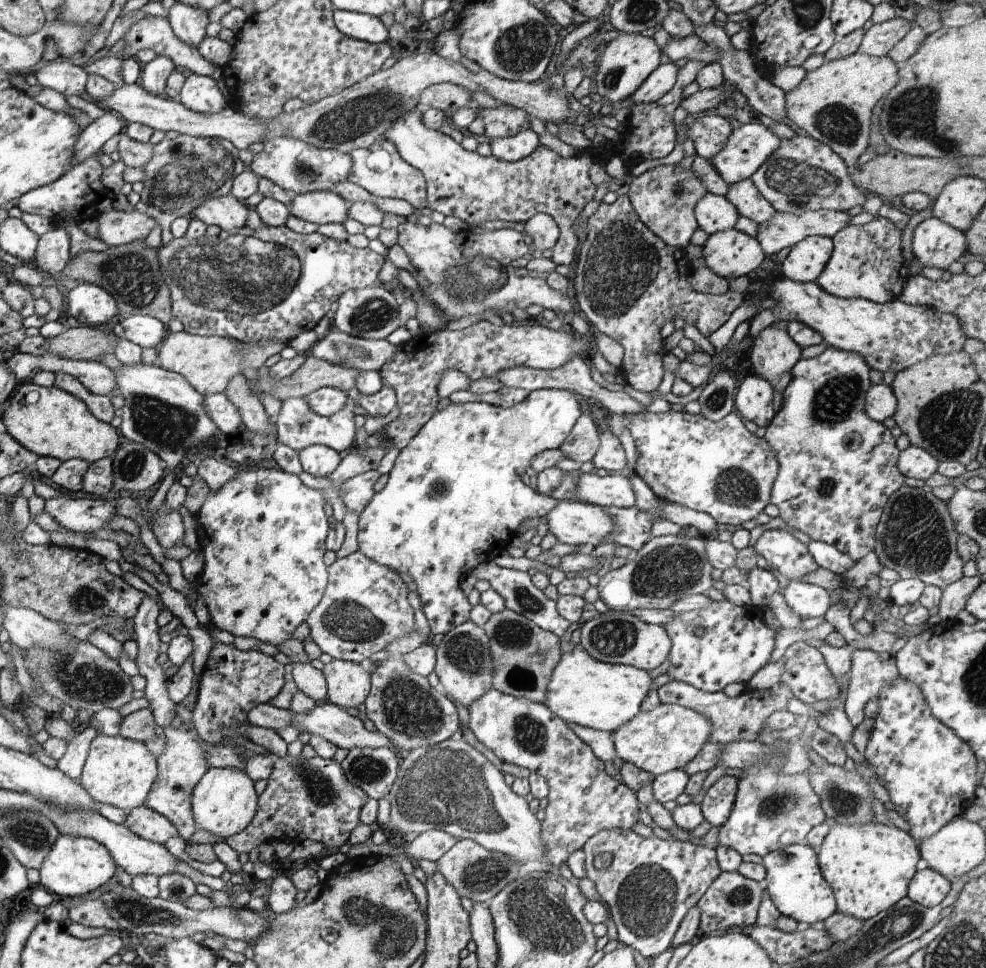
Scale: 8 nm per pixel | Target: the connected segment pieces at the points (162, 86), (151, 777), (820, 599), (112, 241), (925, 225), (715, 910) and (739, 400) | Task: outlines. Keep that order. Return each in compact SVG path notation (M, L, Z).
M160 54L144 66L138 84L148 94L166 97L167 79L175 70L175 67L174 62L169 57Z
M98 734L92 742L79 782L94 798L126 812L142 807L157 781L157 760L144 743L124 740L122 736Z
M792 579L781 596L800 619L820 618L831 607L829 591L808 582Z
M139 207L134 212L113 209L106 212L106 215L101 215L97 221L99 223L98 239L108 247L146 239L150 235L150 230L158 225L152 217L142 213Z
M938 218L922 220L912 236L912 252L924 268L932 266L947 270L968 250L964 232Z
M737 871L721 874L710 884L710 888L697 903L700 910L700 935L720 934L731 929L746 929L753 927L757 922L758 908L764 898L764 885L741 876Z
M753 374L749 375L736 392L734 404L746 420L755 422L758 427L767 428L770 422L777 418L774 412L773 385L764 378Z

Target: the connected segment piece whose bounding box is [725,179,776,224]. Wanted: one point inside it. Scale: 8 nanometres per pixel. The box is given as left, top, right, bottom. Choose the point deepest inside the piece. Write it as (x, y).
(744, 195)

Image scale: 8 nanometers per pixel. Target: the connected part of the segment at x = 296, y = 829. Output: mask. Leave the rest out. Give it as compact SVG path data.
M286 756L276 759L258 804L258 813L245 831L230 836L225 842L236 853L250 853L252 846L259 848L264 842L289 840L303 845L307 840L317 841L331 852L338 852L349 845L350 834L360 823L362 806L369 797L362 788L346 779L341 764L334 759L320 756L305 759Z

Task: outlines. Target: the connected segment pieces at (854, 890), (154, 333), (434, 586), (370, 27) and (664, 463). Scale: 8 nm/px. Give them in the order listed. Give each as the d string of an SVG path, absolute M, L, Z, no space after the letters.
M832 825L816 857L822 877L834 892L836 913L868 921L905 898L921 859L917 844L909 833L894 825Z
M133 315L114 326L114 334L141 348L158 348L168 334L160 320L149 315Z
M541 389L530 393L527 400L522 400L522 403L516 404L514 408L498 408L487 403L478 402L450 403L448 406L441 406L439 410L434 412L434 416L422 426L418 434L408 442L406 448L400 451L394 468L389 473L388 484L382 488L381 492L376 493L370 504L362 510L357 535L359 551L370 560L374 560L390 569L397 568L400 574L408 574L414 580L416 591L422 599L424 614L428 618L431 636L440 633L446 635L452 628L471 620L471 605L466 594L460 588L460 581L478 564L492 561L497 556L500 556L507 544L510 544L512 538L517 535L517 530L521 523L532 517L544 517L557 504L558 501L556 499L541 493L537 494L533 488L524 484L519 476L526 473L526 468L532 465L534 456L539 456L540 452L545 452L549 449L560 449L562 442L566 440L566 436L570 434L570 430L574 428L574 424L578 422L578 418L581 416L580 404L578 404L577 400L578 396L572 391Z
M335 9L334 23L340 32L354 40L380 44L389 38L382 20L368 14Z
M668 409L625 418L636 444L634 473L657 498L708 514L719 526L742 526L771 502L778 460L765 438L750 432L741 419L731 412L720 422L710 422L704 416Z

